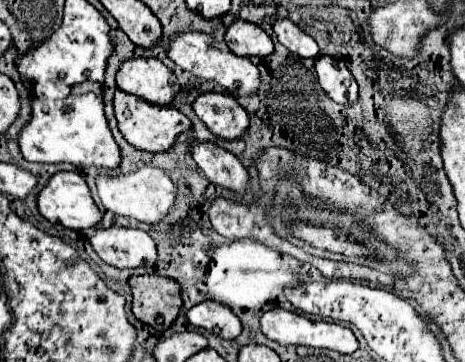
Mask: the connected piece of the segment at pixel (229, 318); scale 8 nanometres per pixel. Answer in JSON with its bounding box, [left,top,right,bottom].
[186,301,242,339]

